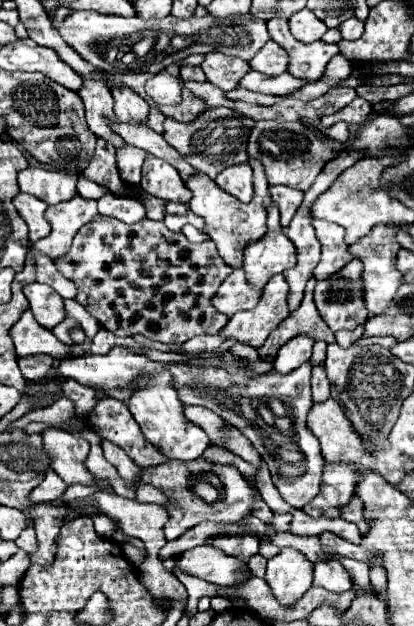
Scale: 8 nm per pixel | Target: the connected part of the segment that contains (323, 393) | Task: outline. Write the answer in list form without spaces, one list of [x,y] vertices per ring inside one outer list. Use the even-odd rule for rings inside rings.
[[[315,366],[313,368],[313,376],[311,376],[311,390],[313,390],[313,402],[323,402],[329,400],[329,380],[325,376],[325,368],[323,366]]]

